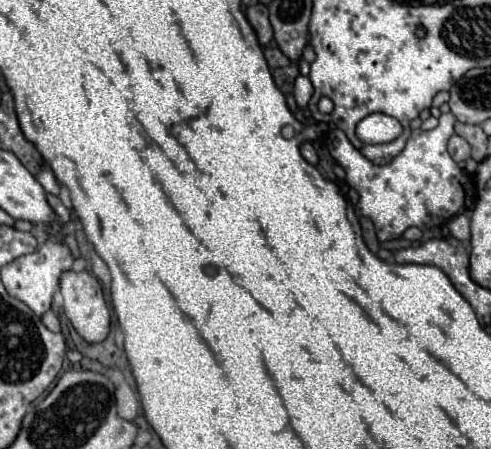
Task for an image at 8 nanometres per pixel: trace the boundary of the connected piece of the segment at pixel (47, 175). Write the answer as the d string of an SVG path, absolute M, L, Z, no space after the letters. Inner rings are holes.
M41 170L41 172L37 174L37 180L39 180L39 184L41 184L49 194L59 194L59 182L57 182L57 178L53 176L51 170Z

